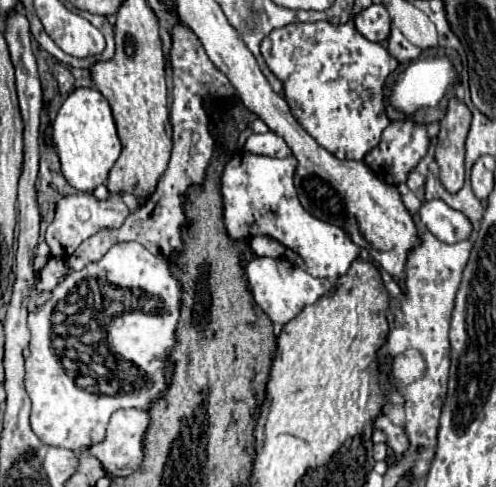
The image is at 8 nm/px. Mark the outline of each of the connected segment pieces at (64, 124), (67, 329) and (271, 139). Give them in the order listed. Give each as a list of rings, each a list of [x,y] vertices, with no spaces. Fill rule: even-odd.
[[[78,87],[66,97],[52,123],[52,139],[66,181],[78,191],[88,193],[94,191],[94,187],[106,183],[108,171],[122,149],[110,105],[102,93],[92,87]]]
[[[128,241],[110,247],[106,255],[82,271],[70,271],[52,291],[52,299],[28,313],[32,355],[24,365],[24,387],[32,401],[30,427],[40,441],[70,451],[102,443],[108,419],[116,409],[148,409],[166,391],[164,369],[176,341],[180,295],[180,283],[172,277],[166,259]]]
[[[252,133],[244,143],[244,151],[254,155],[268,155],[268,157],[288,157],[290,149],[282,137],[276,133]]]

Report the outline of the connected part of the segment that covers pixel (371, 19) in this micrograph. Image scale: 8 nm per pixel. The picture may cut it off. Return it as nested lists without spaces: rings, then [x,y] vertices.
[[[370,5],[356,17],[356,29],[368,41],[384,41],[390,35],[390,15],[384,5]]]

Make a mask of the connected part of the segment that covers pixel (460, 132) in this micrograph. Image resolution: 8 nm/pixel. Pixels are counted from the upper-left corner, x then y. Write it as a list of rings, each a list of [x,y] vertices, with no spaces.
[[[452,97],[448,101],[446,115],[440,121],[440,133],[438,133],[438,143],[436,143],[436,161],[440,167],[438,177],[450,193],[460,191],[464,185],[464,141],[466,141],[466,135],[470,129],[470,121],[472,121],[472,113],[466,107],[466,103],[460,103],[456,97]]]

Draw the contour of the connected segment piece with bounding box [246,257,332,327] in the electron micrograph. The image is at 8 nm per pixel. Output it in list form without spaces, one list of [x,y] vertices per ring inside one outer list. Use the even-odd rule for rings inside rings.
[[[256,257],[254,261],[248,263],[246,267],[246,275],[254,293],[256,303],[264,309],[264,313],[270,317],[270,321],[276,327],[286,325],[290,319],[294,319],[306,305],[316,303],[322,295],[326,295],[332,285],[328,279],[316,279],[312,275],[308,275],[302,267],[298,267],[296,263],[288,261],[286,257]]]

